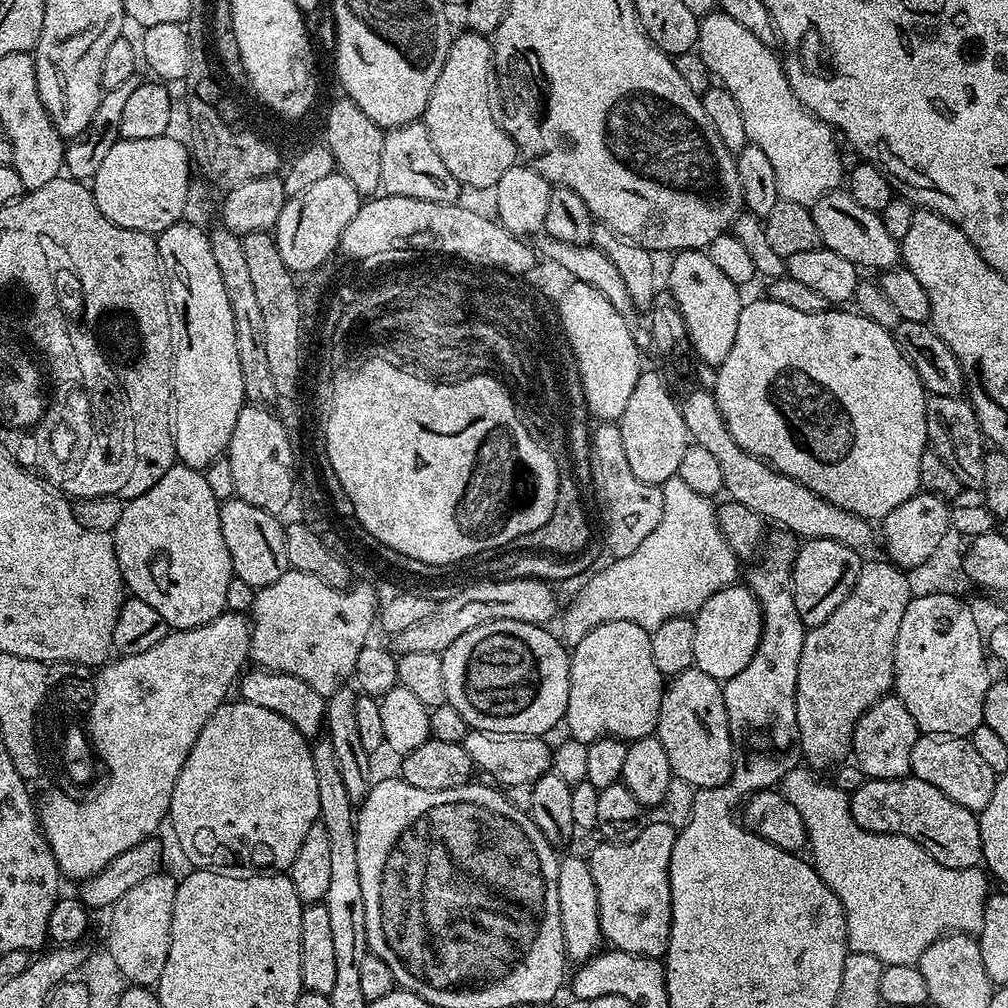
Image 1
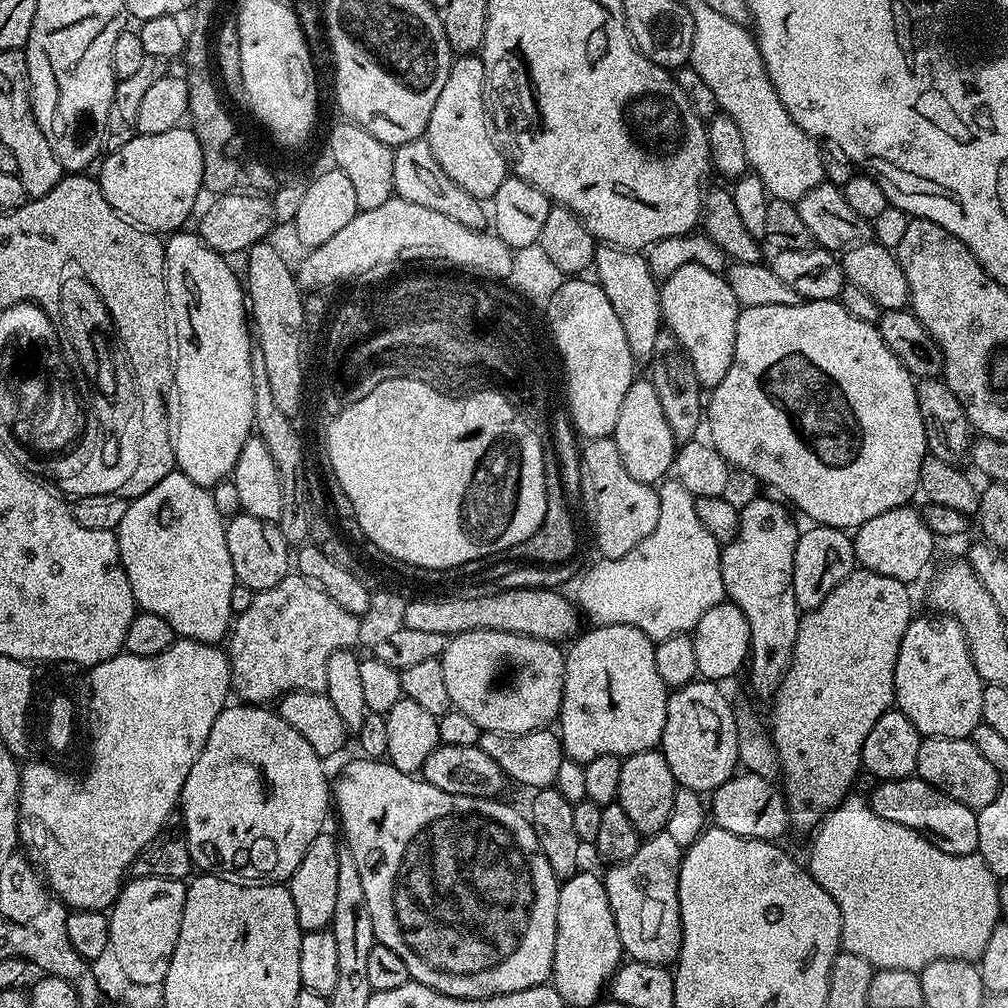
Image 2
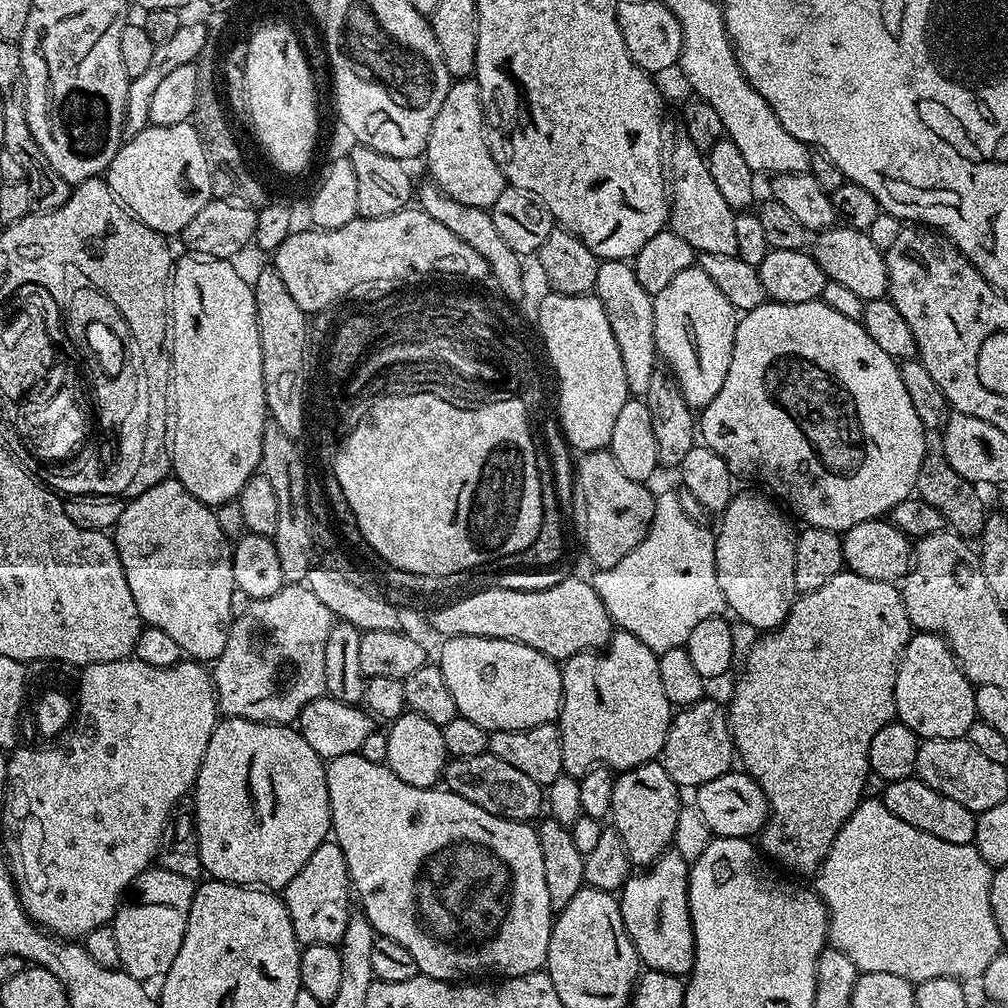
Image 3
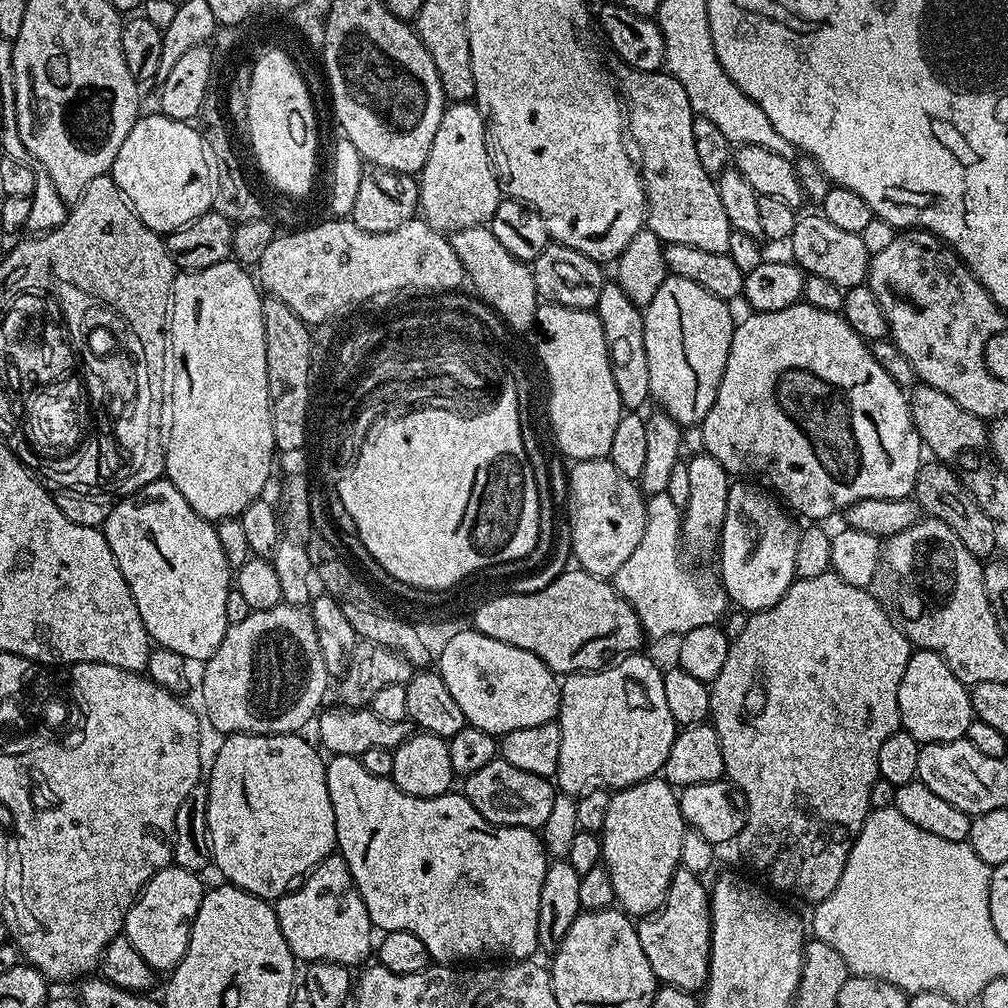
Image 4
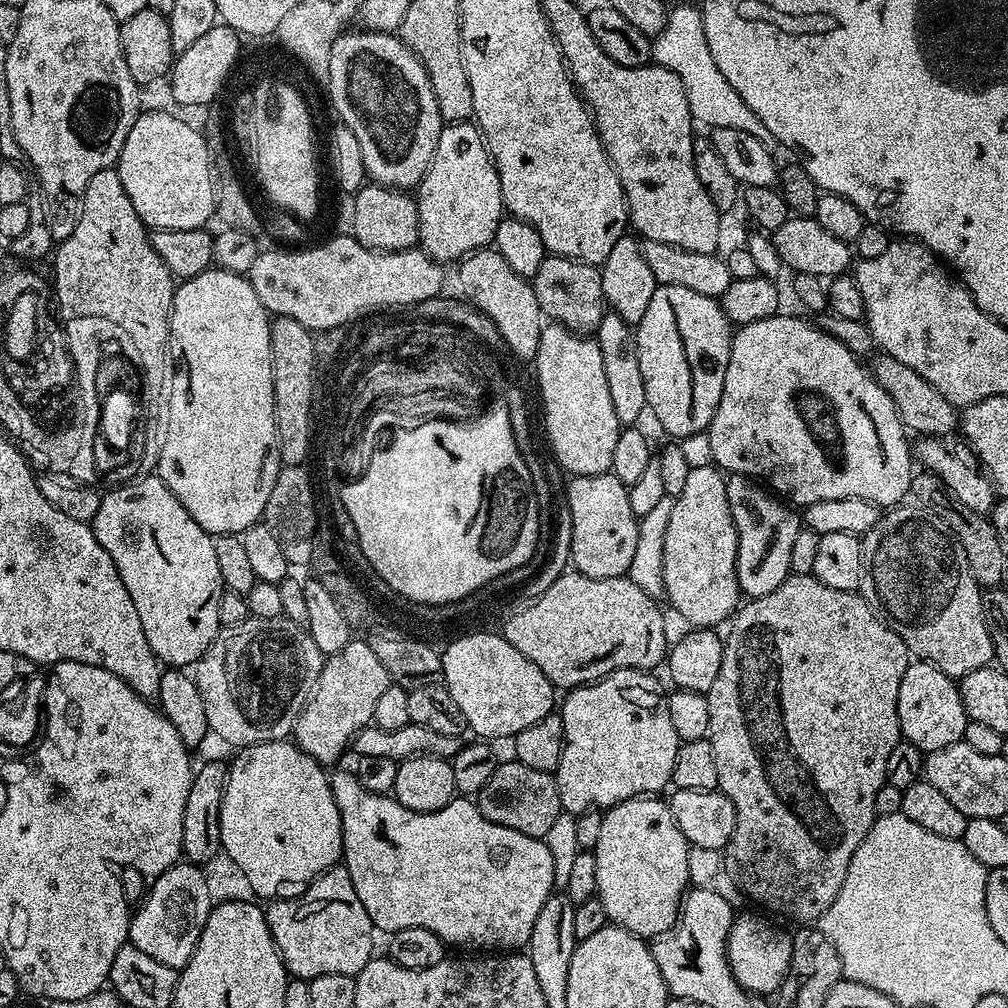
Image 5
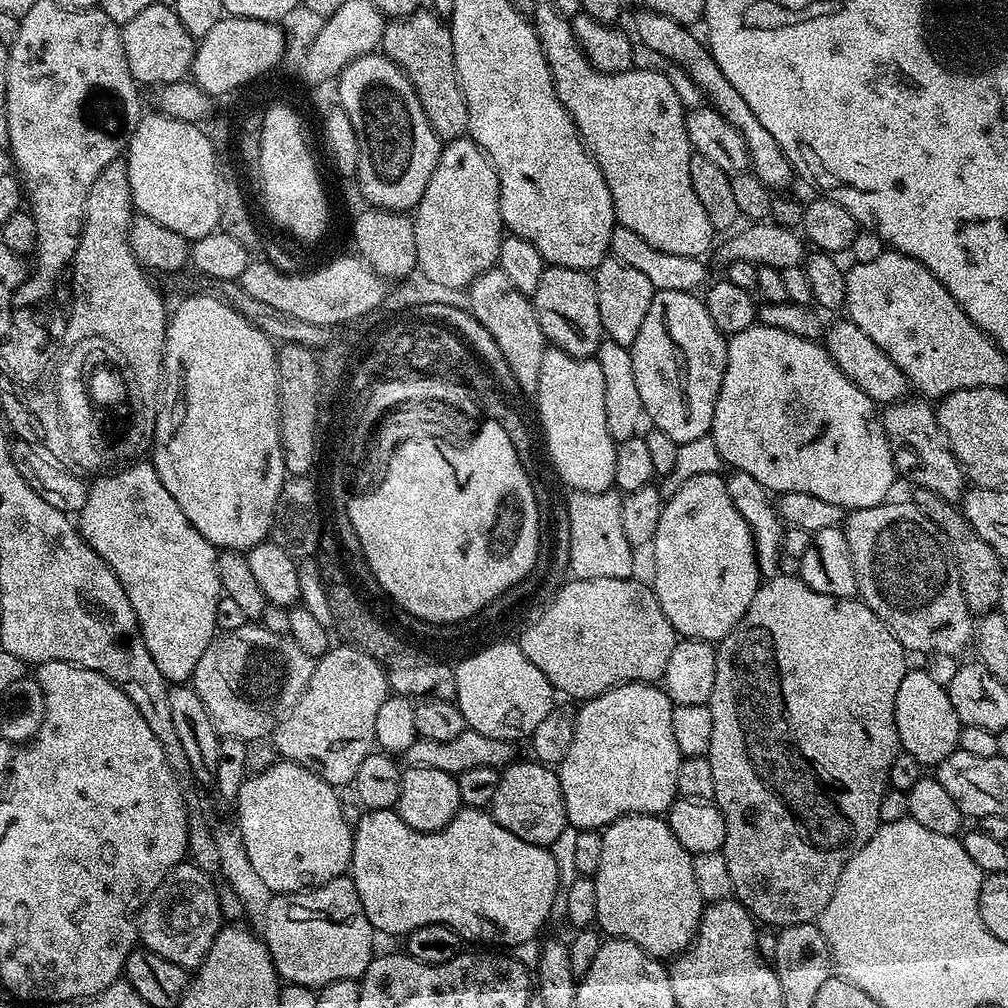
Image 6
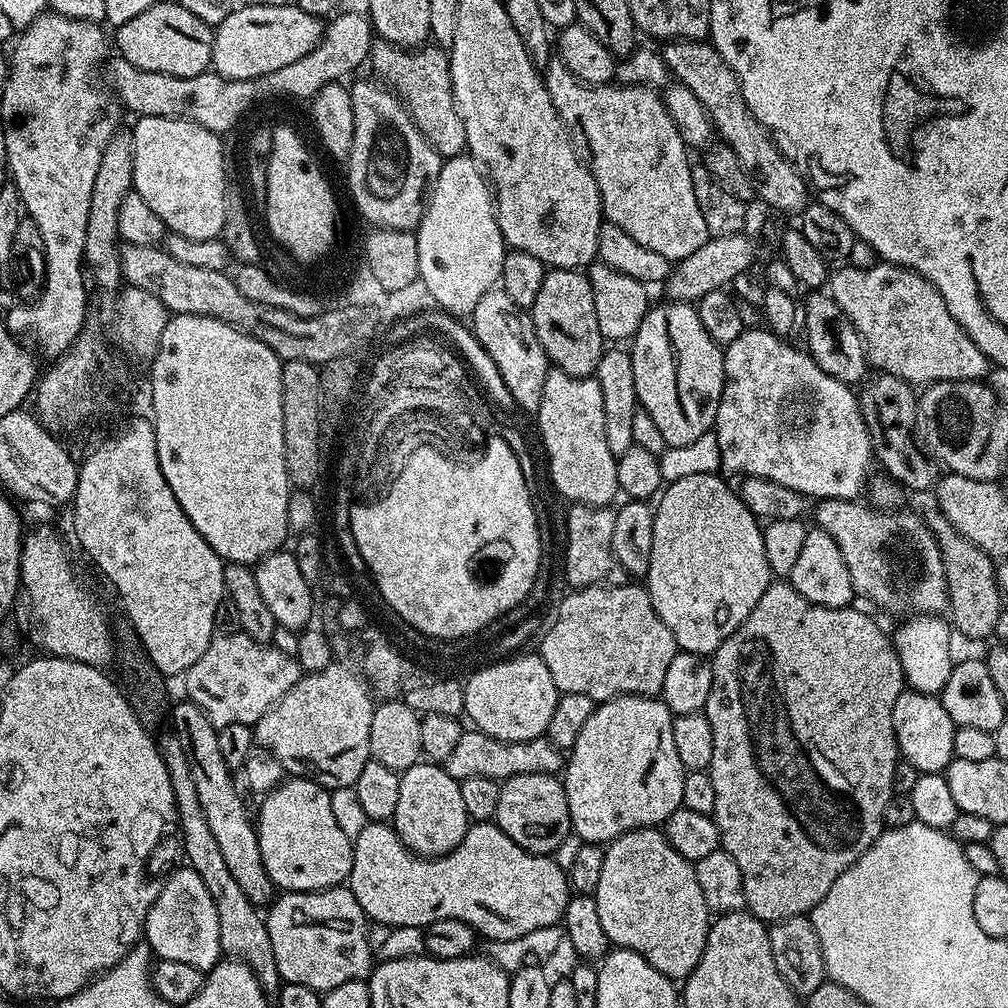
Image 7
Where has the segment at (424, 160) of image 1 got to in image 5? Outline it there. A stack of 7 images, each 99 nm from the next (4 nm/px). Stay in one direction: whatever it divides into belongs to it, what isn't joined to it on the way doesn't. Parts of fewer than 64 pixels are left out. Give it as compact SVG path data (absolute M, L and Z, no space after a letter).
M492 246L473 250L469 256L463 257L459 264L458 279L463 299L490 322L494 322L503 342L517 361L535 361L542 313L531 283L525 277L514 274L514 269L508 265L506 258L502 258L502 254L498 254Z

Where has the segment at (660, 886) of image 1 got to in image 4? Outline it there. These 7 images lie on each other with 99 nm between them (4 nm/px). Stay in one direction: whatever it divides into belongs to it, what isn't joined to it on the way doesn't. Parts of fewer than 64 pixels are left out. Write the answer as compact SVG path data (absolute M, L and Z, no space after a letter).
M679 867L672 876L668 893L664 899L664 907L651 918L644 918L636 924L638 942L642 942L642 950L646 954L646 962L650 962L650 970L654 970L657 981L661 985L680 988L684 992L699 993L708 982L708 955L712 949L712 906L710 892L697 873Z

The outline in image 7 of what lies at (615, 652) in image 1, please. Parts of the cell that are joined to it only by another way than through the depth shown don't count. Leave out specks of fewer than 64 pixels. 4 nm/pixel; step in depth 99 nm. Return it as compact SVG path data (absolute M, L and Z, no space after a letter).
M625 696L605 700L593 707L590 719L578 734L578 742L566 756L562 779L570 806L572 832L585 844L607 845L635 828L656 828L682 806L682 782L686 769L674 746L672 711L654 696Z

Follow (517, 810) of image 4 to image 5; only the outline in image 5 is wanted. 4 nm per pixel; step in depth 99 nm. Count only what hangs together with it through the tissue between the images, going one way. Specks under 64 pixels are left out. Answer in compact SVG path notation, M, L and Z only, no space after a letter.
M509 758L505 764L504 761L497 763L494 774L490 774L490 782L482 786L474 803L482 815L490 818L490 822L498 822L498 826L510 826L510 830L518 830L518 834L541 838L547 834L550 826L554 826L562 811L555 775L522 766L522 762L515 758Z

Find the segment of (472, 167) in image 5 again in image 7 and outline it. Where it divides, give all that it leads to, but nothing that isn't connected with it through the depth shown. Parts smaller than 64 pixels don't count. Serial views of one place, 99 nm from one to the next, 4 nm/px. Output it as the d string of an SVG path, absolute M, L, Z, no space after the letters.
M448 158L441 163L440 176L434 182L424 217L415 229L418 242L419 279L426 284L433 295L434 305L449 314L471 313L473 304L490 288L497 287L498 274L502 270L506 245L496 226L496 210L490 206L490 188L480 184L482 172L468 158Z

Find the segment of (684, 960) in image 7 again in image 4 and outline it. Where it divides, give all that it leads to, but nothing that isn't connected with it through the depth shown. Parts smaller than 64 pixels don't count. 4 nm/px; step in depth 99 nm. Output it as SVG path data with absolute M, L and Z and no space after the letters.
M643 780L611 793L606 822L598 834L602 864L608 869L610 882L614 882L615 903L629 916L648 918L664 907L672 876L680 867L685 831L680 797L667 780Z

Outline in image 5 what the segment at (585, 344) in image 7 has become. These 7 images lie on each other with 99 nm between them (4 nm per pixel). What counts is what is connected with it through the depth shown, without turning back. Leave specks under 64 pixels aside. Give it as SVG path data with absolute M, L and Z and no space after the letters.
M548 254L545 255L542 266L538 266L538 274L531 277L530 283L538 298L540 311L549 321L561 324L579 336L595 333L606 311L602 278L597 265Z

